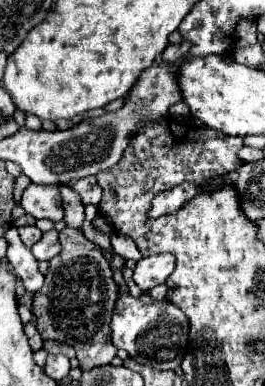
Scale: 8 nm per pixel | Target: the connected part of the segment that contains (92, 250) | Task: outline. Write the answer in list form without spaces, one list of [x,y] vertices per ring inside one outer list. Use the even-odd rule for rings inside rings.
[[[63,228],[59,232],[59,242],[63,250],[49,262],[45,284],[39,292],[35,292],[35,298],[33,298],[33,314],[37,318],[37,330],[43,336],[43,340],[59,340],[73,346],[77,352],[77,360],[81,362],[81,370],[91,370],[93,366],[109,364],[117,356],[117,348],[111,342],[111,314],[115,312],[119,288],[113,280],[109,260],[103,256],[97,244],[85,238],[83,230]]]

